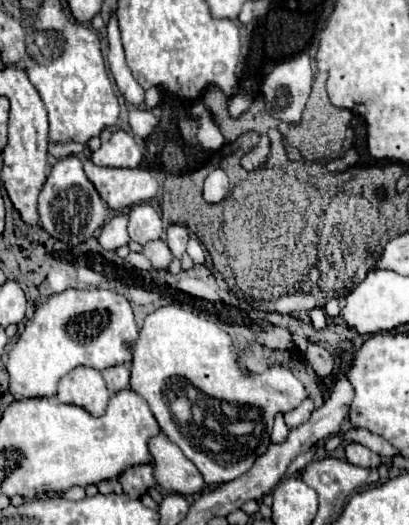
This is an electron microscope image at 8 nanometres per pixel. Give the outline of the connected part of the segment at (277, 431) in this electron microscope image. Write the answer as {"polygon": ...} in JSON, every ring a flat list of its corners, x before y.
{"polygon":[[277,414,277,416,275,416,275,424,273,424,271,440,273,440,273,442,281,442,281,440,285,440,287,434,289,434,289,428,287,428,285,422,283,422,283,414]]}

